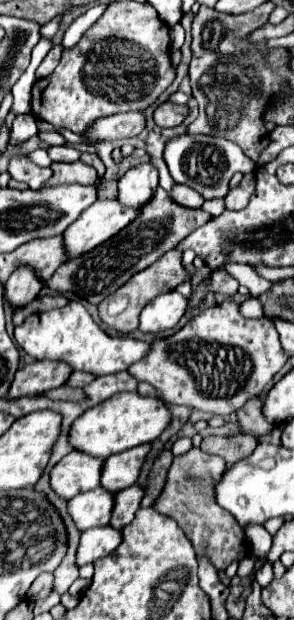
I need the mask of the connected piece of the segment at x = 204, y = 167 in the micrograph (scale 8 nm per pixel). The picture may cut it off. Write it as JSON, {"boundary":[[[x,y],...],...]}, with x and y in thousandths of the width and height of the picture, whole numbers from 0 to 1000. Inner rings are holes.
{"boundary":[[[605,218],[571,227],[558,244],[558,260],[578,273],[578,282],[599,295],[639,298],[694,315],[694,321],[769,315],[776,292],[796,279],[830,279],[830,273],[864,273],[864,260],[844,253],[816,256],[769,256],[769,244],[728,244],[728,221],[721,218]],[[823,273],[823,276],[816,276]],[[728,279],[728,285],[721,285]]]}

